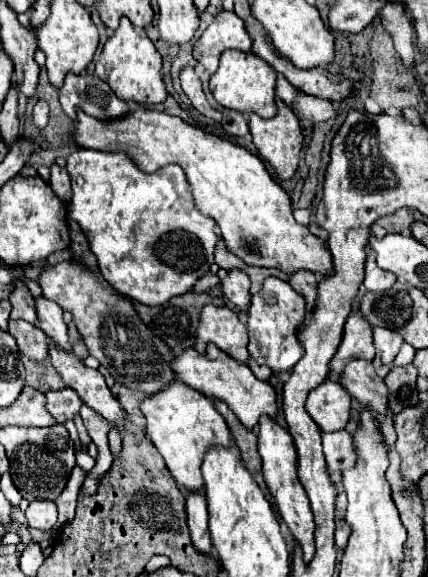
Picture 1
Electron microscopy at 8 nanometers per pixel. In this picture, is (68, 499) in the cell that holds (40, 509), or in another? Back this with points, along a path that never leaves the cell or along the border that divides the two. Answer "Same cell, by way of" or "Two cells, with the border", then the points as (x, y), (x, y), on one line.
Two cells, with the border (55, 530), (56, 523), (58, 522), (58, 510), (56, 501)

